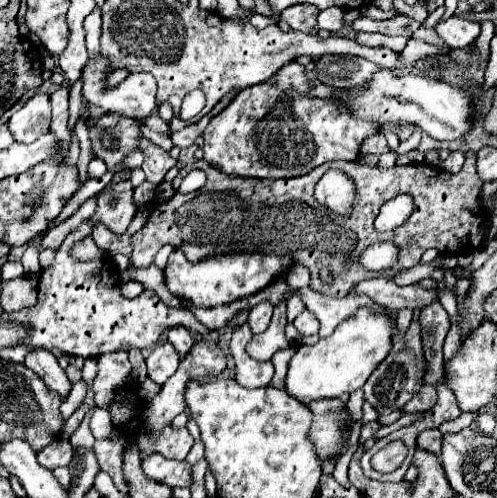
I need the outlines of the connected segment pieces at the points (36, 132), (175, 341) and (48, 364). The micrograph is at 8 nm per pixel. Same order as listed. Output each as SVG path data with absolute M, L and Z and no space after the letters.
M47 95L31 97L23 109L19 109L7 123L11 135L17 143L33 143L43 133L49 131L51 103Z
M171 327L169 333L167 333L167 337L169 337L169 343L179 351L179 355L187 355L187 351L195 343L193 337L191 337L191 333L185 327Z
M35 349L35 351L27 353L23 365L25 365L27 369L35 371L35 373L45 381L45 385L51 387L51 391L59 391L61 397L69 395L71 383L69 383L65 371L59 367L57 359L53 359L49 351L45 351L45 349Z

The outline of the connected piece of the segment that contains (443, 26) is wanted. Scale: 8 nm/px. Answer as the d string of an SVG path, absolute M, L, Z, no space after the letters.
M449 17L447 21L439 23L435 27L435 31L449 49L465 49L465 47L473 45L473 41L477 39L481 27L479 27L477 21Z

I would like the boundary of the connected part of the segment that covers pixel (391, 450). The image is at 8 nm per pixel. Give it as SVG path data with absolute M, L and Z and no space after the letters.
M391 441L385 449L381 449L373 459L371 459L371 467L375 467L375 471L381 469L397 469L403 459L407 457L407 447L401 441Z

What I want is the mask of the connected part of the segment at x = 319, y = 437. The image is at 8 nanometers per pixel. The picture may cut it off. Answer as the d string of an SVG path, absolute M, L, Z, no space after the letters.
M323 399L307 403L307 409L313 413L309 439L315 445L317 455L323 457L339 457L349 447L349 431L343 429L341 409L345 405L339 399Z

